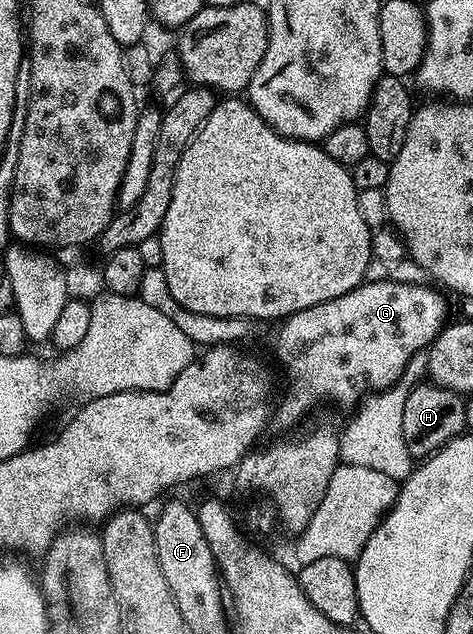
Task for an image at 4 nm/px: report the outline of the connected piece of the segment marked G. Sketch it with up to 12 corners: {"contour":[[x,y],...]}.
{"contour":[[370,280],[284,317],[289,428],[396,383],[447,323],[442,293]]}

